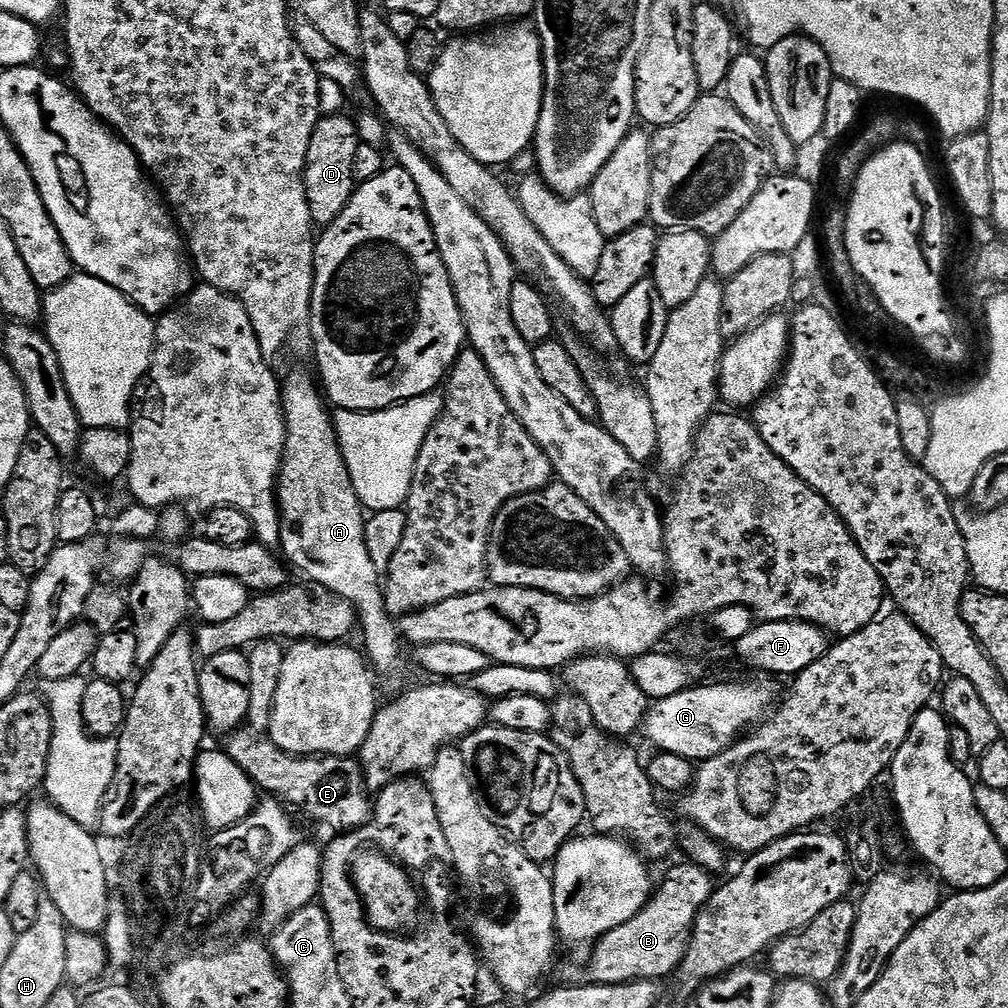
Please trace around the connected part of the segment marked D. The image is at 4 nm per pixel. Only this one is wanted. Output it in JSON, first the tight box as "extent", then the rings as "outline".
{"extent":[304,115,360,226],"outline":[[[321,115],[310,138],[310,150],[306,150],[304,188],[308,192],[306,202],[310,206],[312,222],[316,226],[334,223],[338,214],[346,210],[353,192],[358,187],[354,174],[354,154],[358,154],[360,135],[356,129],[355,119],[351,115],[346,115]]]}

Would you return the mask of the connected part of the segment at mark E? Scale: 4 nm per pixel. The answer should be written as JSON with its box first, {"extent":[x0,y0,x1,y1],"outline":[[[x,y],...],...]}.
{"extent":[226,730,374,832],"outline":[[[251,730],[231,733],[226,743],[228,757],[252,779],[261,793],[293,809],[301,808],[310,819],[336,828],[332,830],[350,832],[371,821],[374,800],[364,780],[364,769],[355,759],[342,756],[292,756],[261,733]]]}

